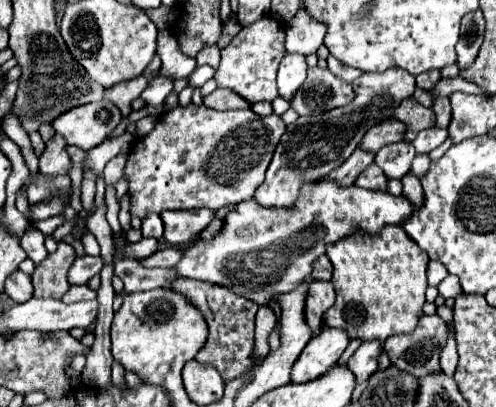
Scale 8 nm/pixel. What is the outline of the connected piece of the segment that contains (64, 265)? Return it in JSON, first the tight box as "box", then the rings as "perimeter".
{"box":[32,242,76,300],"perimeter":[[[58,242],[56,252],[48,254],[32,274],[34,294],[32,298],[60,300],[68,292],[68,270],[76,260],[76,252],[70,244]]]}

